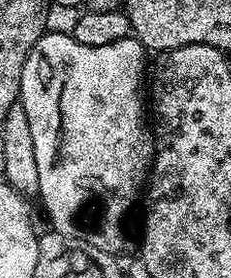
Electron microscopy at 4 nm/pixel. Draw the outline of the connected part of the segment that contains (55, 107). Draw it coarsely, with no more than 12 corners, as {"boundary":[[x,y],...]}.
{"boundary":[[48,30],[21,73],[51,227],[119,253],[145,49]]}

